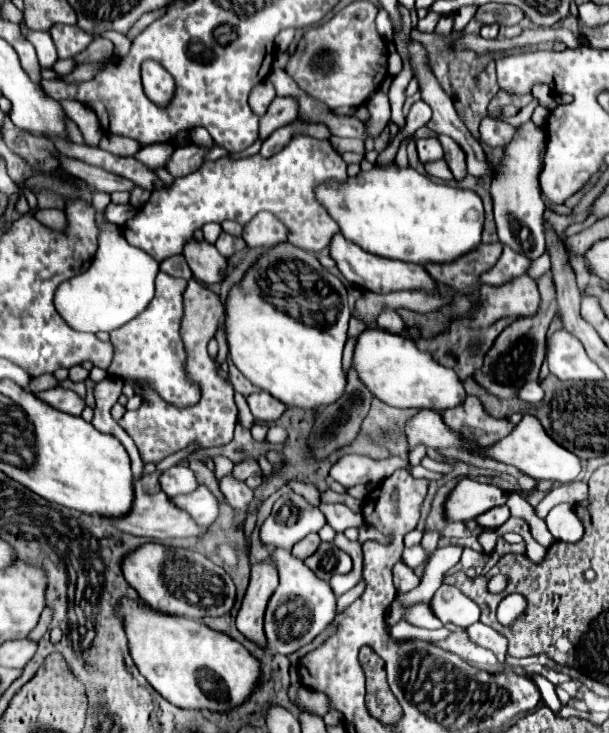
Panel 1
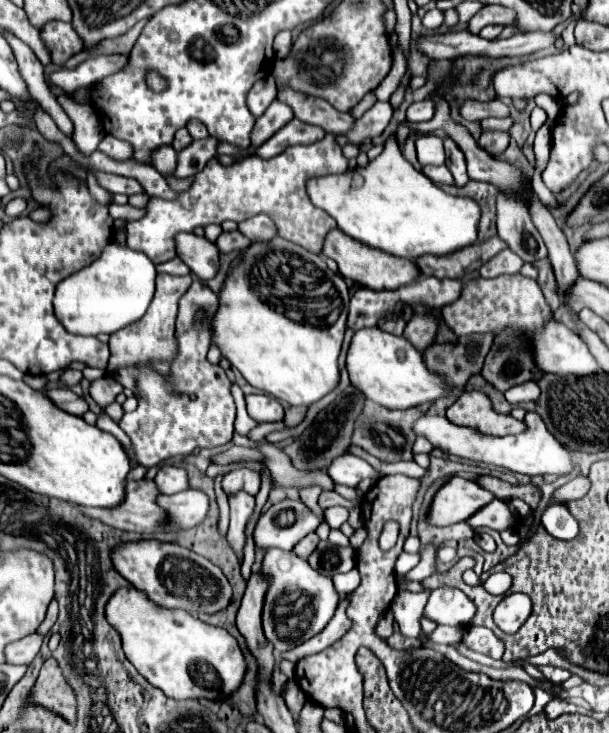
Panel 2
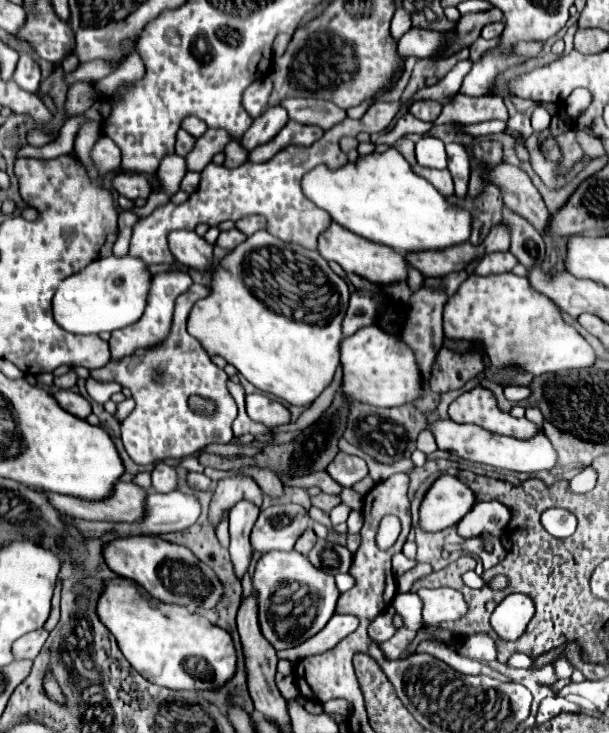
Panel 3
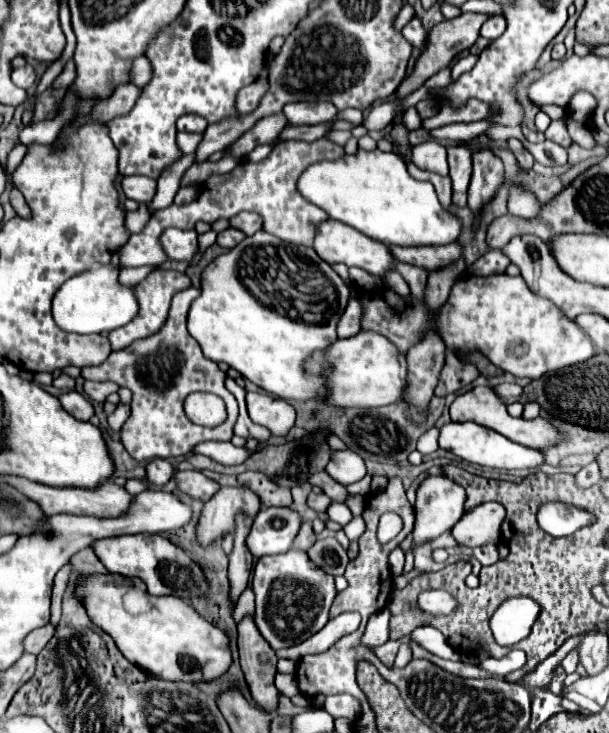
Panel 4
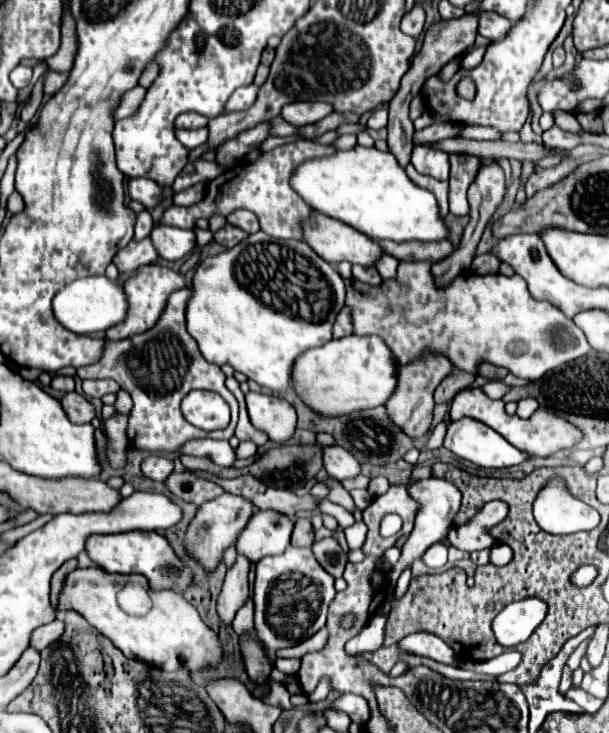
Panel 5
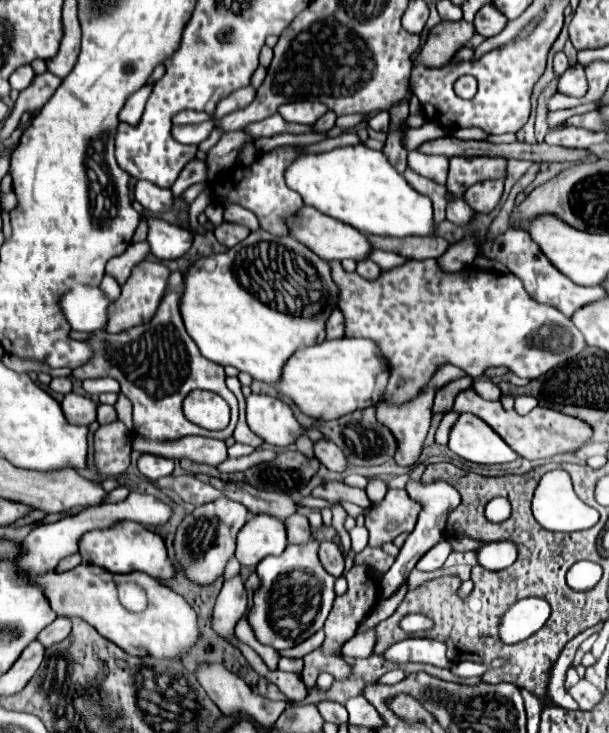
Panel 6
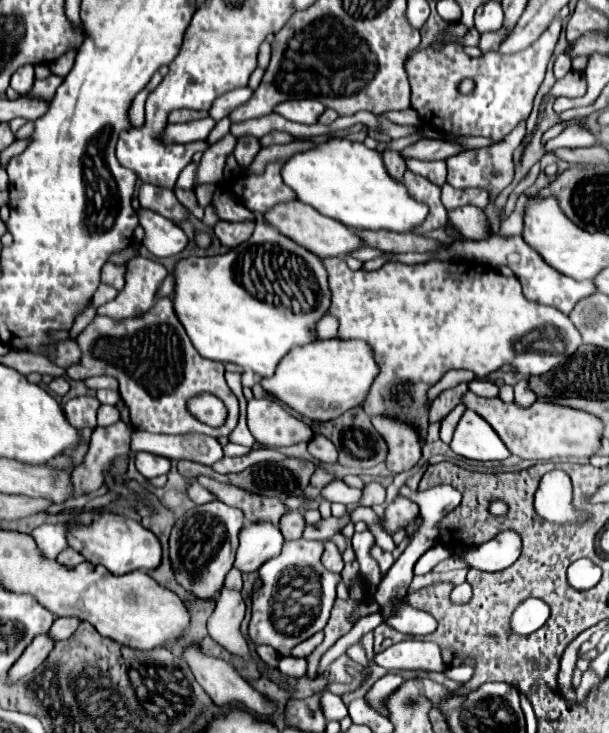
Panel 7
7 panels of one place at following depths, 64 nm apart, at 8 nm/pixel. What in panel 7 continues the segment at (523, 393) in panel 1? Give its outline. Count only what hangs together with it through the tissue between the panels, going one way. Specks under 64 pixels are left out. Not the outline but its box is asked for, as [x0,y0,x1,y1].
[468,378,498,398]

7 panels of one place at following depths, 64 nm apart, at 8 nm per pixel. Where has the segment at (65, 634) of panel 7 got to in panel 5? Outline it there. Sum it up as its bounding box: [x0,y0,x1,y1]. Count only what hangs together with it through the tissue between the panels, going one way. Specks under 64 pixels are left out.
[30,618,64,650]

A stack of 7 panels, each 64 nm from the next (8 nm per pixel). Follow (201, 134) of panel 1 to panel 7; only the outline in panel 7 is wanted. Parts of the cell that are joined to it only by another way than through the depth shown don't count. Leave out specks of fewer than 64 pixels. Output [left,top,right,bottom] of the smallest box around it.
[168,110,208,122]

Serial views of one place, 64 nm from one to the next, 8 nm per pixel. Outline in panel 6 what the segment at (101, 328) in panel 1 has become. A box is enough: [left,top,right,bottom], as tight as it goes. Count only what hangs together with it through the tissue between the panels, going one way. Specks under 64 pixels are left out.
[60,286,110,332]

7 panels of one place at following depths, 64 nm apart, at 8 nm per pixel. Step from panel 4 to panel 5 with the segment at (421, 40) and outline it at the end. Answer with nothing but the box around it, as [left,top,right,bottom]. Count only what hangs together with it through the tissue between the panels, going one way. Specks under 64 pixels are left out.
[402,4,426,38]

